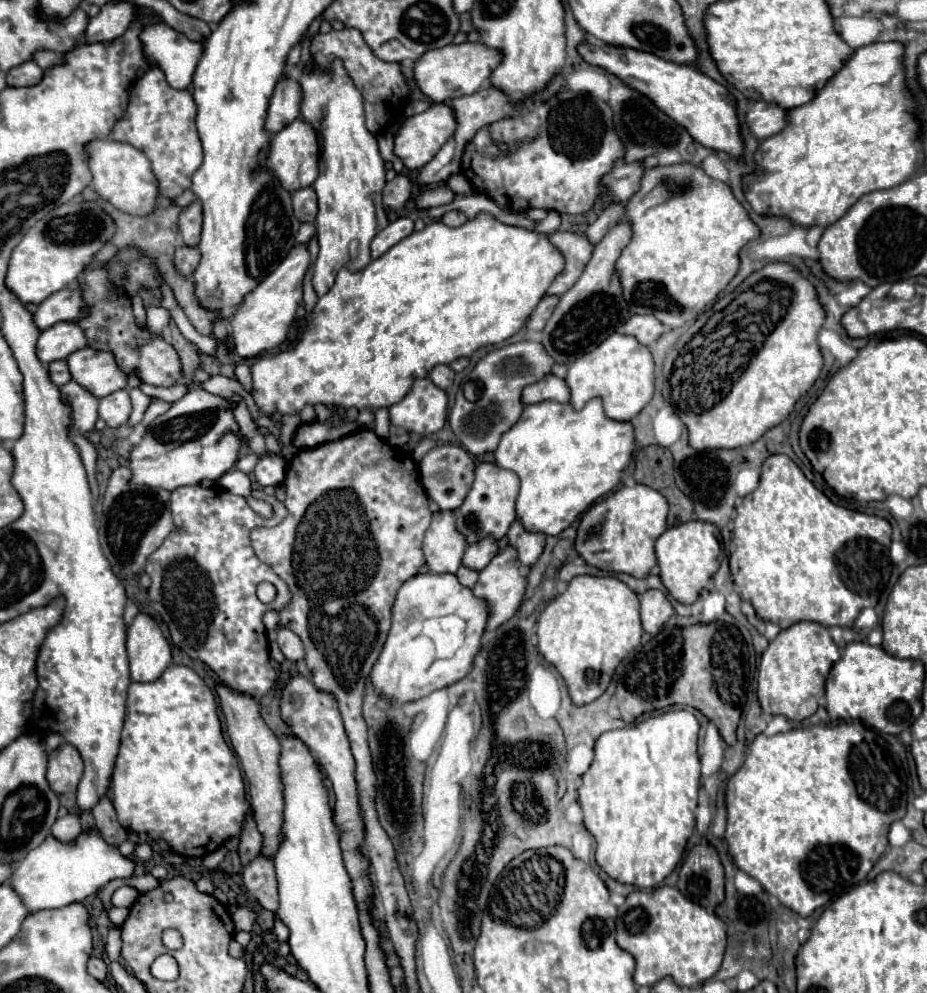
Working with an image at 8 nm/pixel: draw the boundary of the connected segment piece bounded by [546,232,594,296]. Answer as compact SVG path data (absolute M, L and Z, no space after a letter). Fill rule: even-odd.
M552 232L548 240L564 256L566 264L564 264L564 270L550 284L546 294L562 296L582 276L582 270L586 268L586 262L590 260L590 254L594 248L586 240L586 236L574 234L574 232Z

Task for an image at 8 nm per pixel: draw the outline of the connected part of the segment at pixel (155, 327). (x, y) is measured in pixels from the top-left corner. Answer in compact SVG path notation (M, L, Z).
M150 306L146 310L146 314L148 314L148 326L150 326L150 330L154 334L162 334L162 328L170 322L170 312L166 308L162 308L162 306Z

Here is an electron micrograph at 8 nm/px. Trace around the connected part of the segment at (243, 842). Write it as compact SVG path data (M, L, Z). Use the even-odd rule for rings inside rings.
M252 816L246 818L244 822L244 830L240 834L240 846L238 846L238 854L240 854L240 862L246 866L248 862L252 862L262 848L262 836L256 828L256 822Z

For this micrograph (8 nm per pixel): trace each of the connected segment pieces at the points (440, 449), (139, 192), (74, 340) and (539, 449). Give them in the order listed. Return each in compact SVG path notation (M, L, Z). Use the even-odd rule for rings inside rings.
M442 444L432 448L430 452L424 454L424 488L428 496L440 506L440 510L456 510L466 494L470 492L470 486L474 482L474 466L470 454L462 446L456 444Z
M92 140L86 144L86 162L92 172L94 192L122 212L146 216L156 210L158 184L150 170L150 160L134 146L114 140Z
M56 322L54 326L40 332L36 356L42 364L50 364L54 360L68 358L80 348L86 348L86 338L80 326L74 322Z
M592 398L582 410L574 410L570 404L538 402L526 406L522 418L500 438L498 450L494 450L494 464L498 468L514 470L520 476L520 494L516 502L516 518L526 532L540 532L546 536L558 536L568 528L590 504L608 494L622 476L622 470L632 460L634 428L628 422L614 422L606 418L602 400Z

